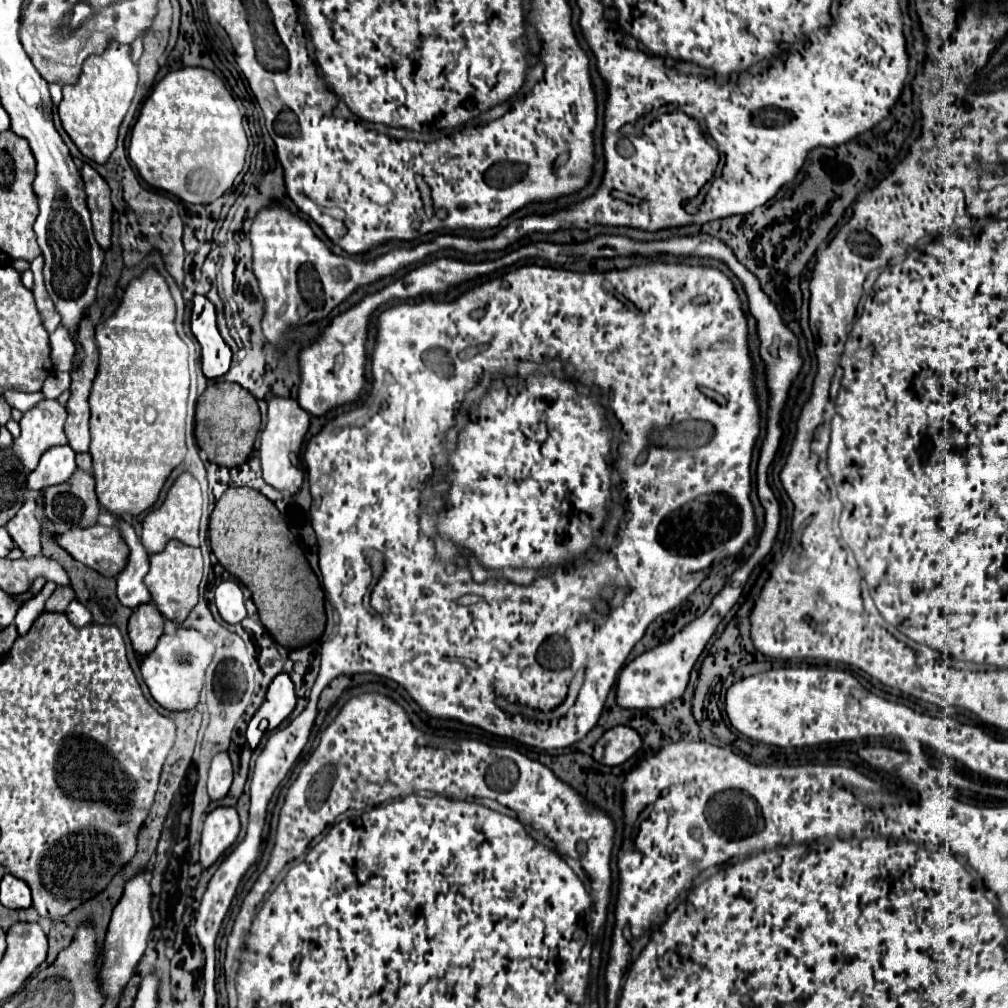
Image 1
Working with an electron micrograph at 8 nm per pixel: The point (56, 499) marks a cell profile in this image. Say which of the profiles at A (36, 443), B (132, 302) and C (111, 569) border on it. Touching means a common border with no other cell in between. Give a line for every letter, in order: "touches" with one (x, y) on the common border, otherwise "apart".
A: apart
B: touches (95, 490)
C: touches (78, 527)

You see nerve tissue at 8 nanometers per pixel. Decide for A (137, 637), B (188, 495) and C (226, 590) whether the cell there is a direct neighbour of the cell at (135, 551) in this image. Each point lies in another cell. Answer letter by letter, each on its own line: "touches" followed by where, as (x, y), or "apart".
A: touches (141, 604)
B: touches (143, 546)
C: apart

